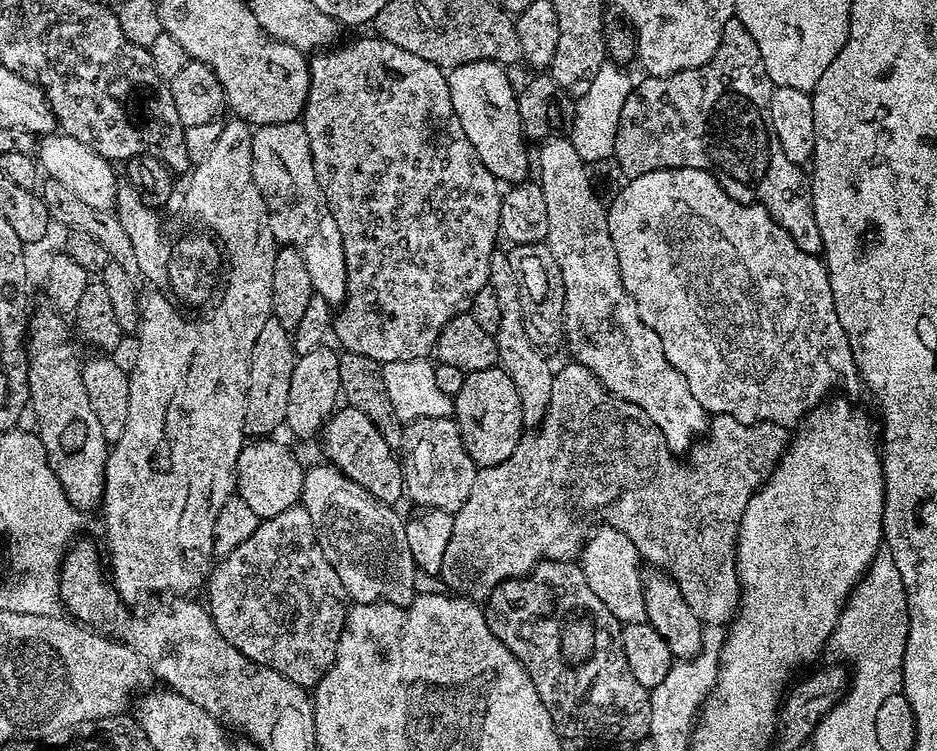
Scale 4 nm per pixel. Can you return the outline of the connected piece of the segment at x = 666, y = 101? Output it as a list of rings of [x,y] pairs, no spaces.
[[[733,18],[730,22],[726,22],[726,26],[722,30],[722,42],[718,46],[714,58],[710,58],[710,62],[706,62],[702,66],[691,68],[686,73],[686,80],[688,80],[688,100],[684,97],[684,88],[680,85],[682,82],[680,76],[648,76],[646,80],[648,84],[637,83],[629,97],[626,98],[625,105],[622,106],[621,116],[618,118],[618,132],[614,139],[612,152],[614,161],[616,160],[624,178],[633,180],[642,174],[650,174],[654,170],[662,170],[663,168],[693,168],[694,170],[708,172],[722,186],[722,190],[726,190],[726,194],[730,194],[730,198],[734,198],[743,204],[760,204],[787,230],[790,238],[794,238],[798,247],[813,254],[819,253],[822,249],[822,234],[818,234],[818,218],[814,218],[812,181],[809,173],[801,165],[790,162],[790,158],[786,158],[786,154],[782,154],[780,143],[770,122],[770,98],[774,85],[770,74],[766,74],[766,66],[762,62],[762,53],[758,51],[758,42],[754,42],[754,38],[750,38],[750,30],[746,30],[746,26],[742,26],[742,22],[738,19]]]

